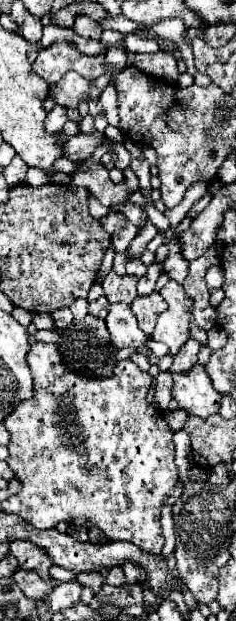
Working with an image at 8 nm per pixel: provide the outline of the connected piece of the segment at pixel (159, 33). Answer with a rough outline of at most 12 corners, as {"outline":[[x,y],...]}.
{"outline":[[165,18],[137,32],[141,40],[163,38],[173,42],[187,72],[193,76],[191,44],[187,26],[179,18]]}

